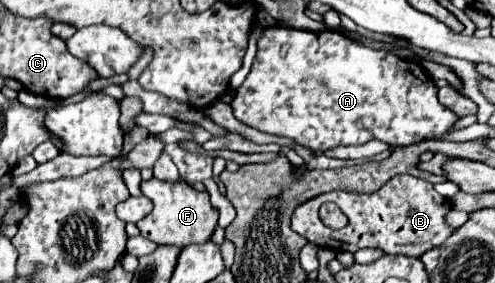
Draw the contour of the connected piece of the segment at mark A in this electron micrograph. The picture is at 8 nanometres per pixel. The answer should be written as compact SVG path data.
M268 27L262 37L258 39L258 53L254 57L254 65L248 73L248 77L244 79L244 83L236 89L236 97L232 99L232 109L234 109L234 117L258 131L264 131L264 133L272 133L272 135L280 135L280 137L288 137L292 139L294 143L302 145L302 147L308 147L312 151L328 151L328 149L334 149L334 147L340 147L340 145L362 145L366 141L372 141L372 139L380 139L392 147L398 147L398 145L412 145L412 143L418 143L418 141L424 141L424 139L438 139L438 137L444 137L446 133L454 131L454 123L458 121L458 115L454 115L450 109L446 109L444 105L440 105L438 101L438 87L434 85L432 77L420 67L418 61L412 61L412 59L400 59L392 53L386 53L386 51L374 51L374 49L368 49L360 43L356 43L354 39L342 35L340 31L318 31L318 33L312 33L312 31L298 31L298 29L280 29L280 27Z

